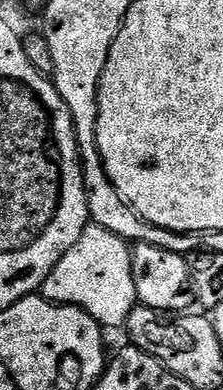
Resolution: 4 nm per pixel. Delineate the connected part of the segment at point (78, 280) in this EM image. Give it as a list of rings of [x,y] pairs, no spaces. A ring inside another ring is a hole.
[[[88,223],[81,240],[62,257],[43,282],[41,296],[50,302],[85,311],[104,328],[124,326],[138,305],[131,252],[132,247],[126,239],[100,225]]]

